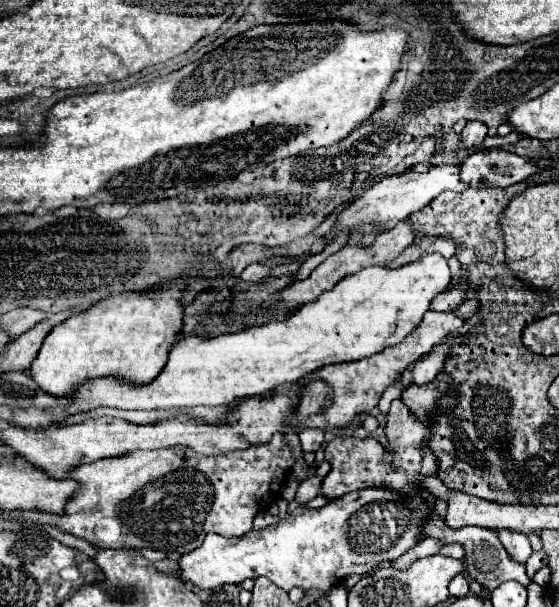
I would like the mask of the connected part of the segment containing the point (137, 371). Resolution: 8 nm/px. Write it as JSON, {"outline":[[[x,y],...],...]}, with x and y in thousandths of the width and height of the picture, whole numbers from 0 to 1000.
{"outline":[[[322,461],[290,468],[265,484],[197,488],[168,501],[161,514],[114,527],[79,557],[79,567],[54,603],[57,626],[75,646],[100,656],[122,656],[147,633],[190,619],[240,636],[275,629],[301,593],[315,547],[326,540],[329,514],[322,488],[329,474],[333,468]]]}

